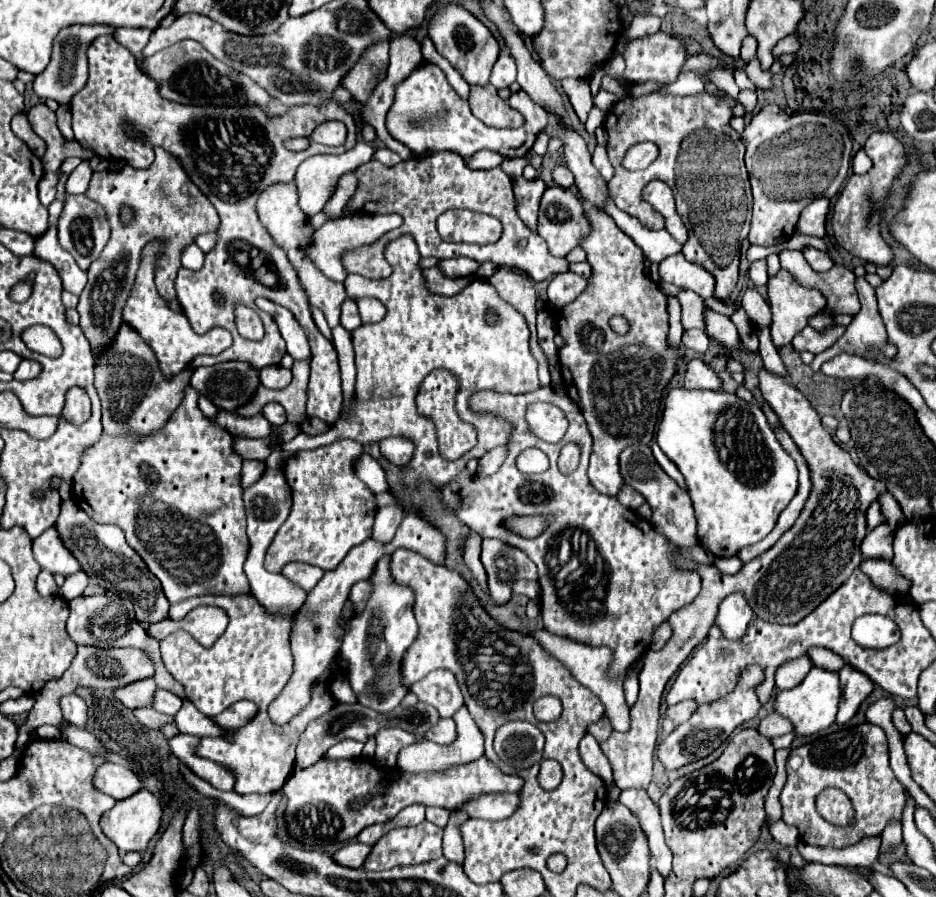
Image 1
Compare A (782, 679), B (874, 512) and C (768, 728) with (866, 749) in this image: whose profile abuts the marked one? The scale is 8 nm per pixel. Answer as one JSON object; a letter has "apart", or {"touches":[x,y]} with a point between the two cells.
{"A":"apart","B":"apart","C":"apart"}

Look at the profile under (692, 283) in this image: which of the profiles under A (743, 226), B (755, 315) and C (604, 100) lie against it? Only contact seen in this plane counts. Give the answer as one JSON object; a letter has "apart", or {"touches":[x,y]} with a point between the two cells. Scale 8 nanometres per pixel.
{"A":{"touches":[701,267]},"B":"apart","C":"apart"}

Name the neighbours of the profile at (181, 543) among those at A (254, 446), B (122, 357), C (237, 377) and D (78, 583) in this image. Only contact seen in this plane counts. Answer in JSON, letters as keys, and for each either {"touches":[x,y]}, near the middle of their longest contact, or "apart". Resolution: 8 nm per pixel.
{"A":{"touches":[235,450]},"B":{"touches":[153,430]},"C":{"touches":[195,389]},"D":"apart"}

